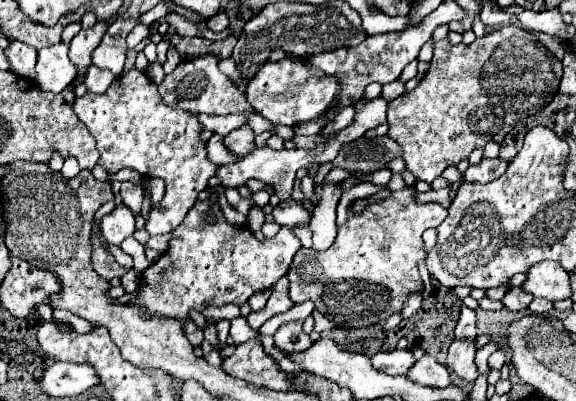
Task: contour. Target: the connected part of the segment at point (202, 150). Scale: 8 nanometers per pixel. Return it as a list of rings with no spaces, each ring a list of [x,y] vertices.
[[[136,68],[116,76],[106,94],[86,94],[76,98],[74,112],[96,138],[100,152],[98,164],[102,168],[108,172],[134,168],[142,176],[158,176],[166,182],[166,194],[162,202],[152,208],[150,220],[146,222],[148,234],[170,234],[178,228],[218,168],[206,158],[206,146],[198,138],[202,128],[196,116],[166,106],[158,94],[158,84]]]

